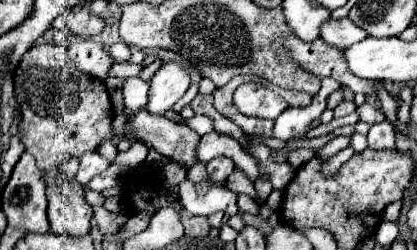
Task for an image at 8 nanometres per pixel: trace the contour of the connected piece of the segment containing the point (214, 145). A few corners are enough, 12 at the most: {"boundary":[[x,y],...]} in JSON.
{"boundary":[[202,135],[198,159],[230,157],[254,181],[260,175],[256,159],[230,135]]}

